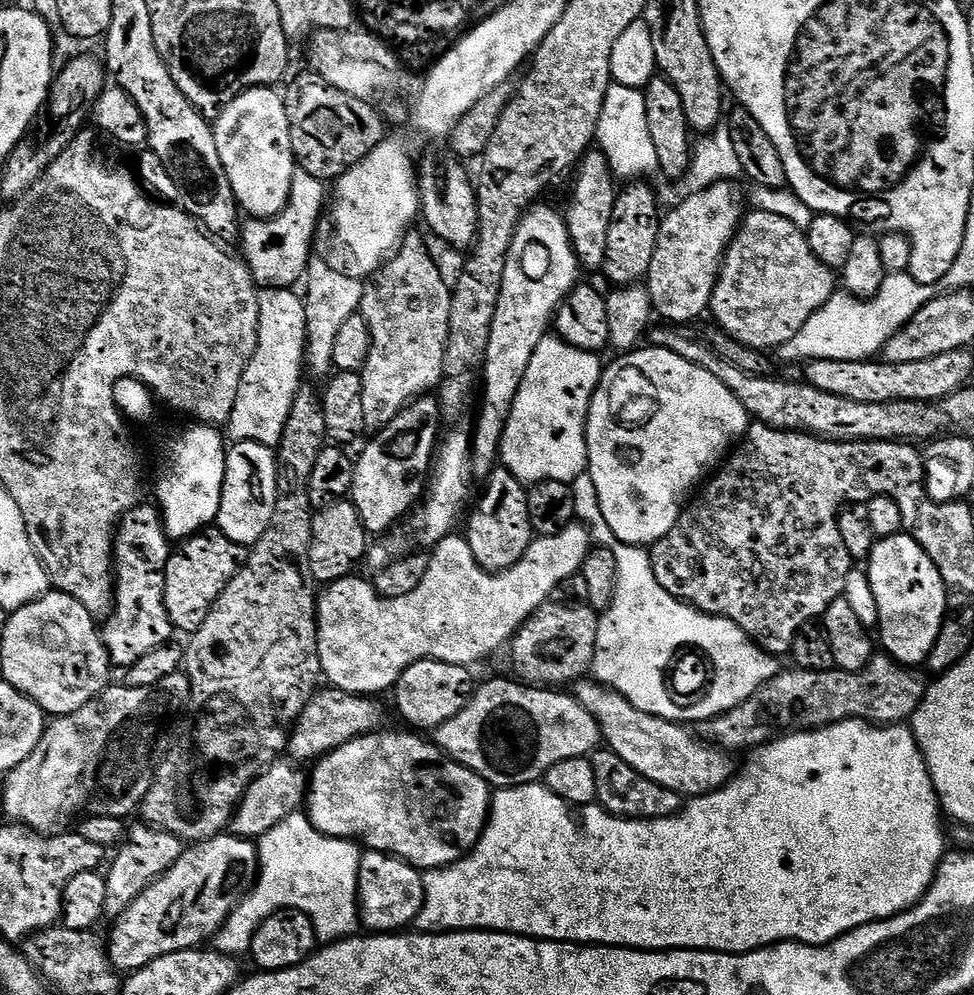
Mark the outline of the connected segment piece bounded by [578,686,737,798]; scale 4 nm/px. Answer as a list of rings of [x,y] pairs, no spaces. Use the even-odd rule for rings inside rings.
[[[604,686],[595,687],[584,688],[578,692],[580,703],[584,704],[586,710],[590,710],[592,717],[600,723],[603,743],[615,752],[618,758],[622,758],[622,762],[626,762],[634,770],[638,770],[647,780],[653,780],[655,784],[661,784],[664,788],[679,792],[681,797],[691,798],[714,792],[717,788],[724,787],[732,779],[737,768],[735,762],[732,761],[733,753],[731,751],[701,738],[697,733],[696,737],[690,729],[676,724],[675,719],[664,720],[662,717],[640,712],[616,691],[609,690]]]

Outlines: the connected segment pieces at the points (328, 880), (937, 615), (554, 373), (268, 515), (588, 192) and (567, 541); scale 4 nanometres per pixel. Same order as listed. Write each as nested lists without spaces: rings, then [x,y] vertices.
[[[307,815],[287,816],[278,826],[274,826],[258,840],[258,879],[251,892],[237,904],[236,909],[228,915],[228,920],[220,927],[214,937],[215,951],[224,956],[237,958],[251,953],[252,936],[258,926],[270,914],[282,908],[302,910],[316,926],[316,935],[321,941],[342,940],[353,935],[362,921],[358,915],[358,878],[360,877],[361,849],[351,839],[328,836],[312,825]]]
[[[897,534],[873,543],[866,571],[878,602],[883,651],[898,664],[923,665],[934,650],[950,612],[950,593],[938,566],[918,541],[907,534]]]
[[[557,335],[544,336],[535,348],[534,357],[527,367],[526,377],[516,395],[511,414],[508,416],[507,436],[500,442],[500,451],[505,467],[516,480],[531,486],[542,481],[562,481],[573,483],[587,471],[588,441],[587,419],[592,396],[603,375],[603,363],[593,353],[570,347]]]
[[[256,441],[233,443],[226,452],[226,474],[222,486],[220,512],[216,515],[219,531],[234,542],[251,546],[258,543],[272,524],[278,490],[278,456],[271,447]]]
[[[600,150],[584,153],[584,159],[575,169],[575,176],[576,185],[572,188],[572,201],[568,204],[568,212],[566,211],[568,233],[572,245],[576,247],[576,257],[580,259],[581,269],[600,270],[603,269],[608,254],[608,227],[612,225],[612,212],[616,209],[618,199],[615,184],[617,181],[614,179],[609,157]]]
[[[573,522],[553,536],[533,539],[526,554],[513,568],[504,572],[487,572],[474,558],[472,547],[463,535],[448,534],[430,552],[431,560],[418,588],[400,598],[381,595],[371,583],[359,580],[359,575],[334,580],[319,597],[324,601],[324,632],[317,629],[320,670],[327,683],[343,692],[380,694],[395,689],[400,675],[419,660],[441,660],[447,664],[473,666],[491,652],[507,645],[538,609],[553,599],[552,591],[564,584],[584,567],[588,553],[593,551],[592,536]]]

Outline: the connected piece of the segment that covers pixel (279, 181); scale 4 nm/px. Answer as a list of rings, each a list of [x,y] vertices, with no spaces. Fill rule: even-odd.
[[[272,86],[250,88],[241,92],[238,98],[224,105],[215,117],[214,131],[218,139],[218,154],[222,158],[222,166],[226,170],[226,178],[230,178],[230,186],[236,195],[237,205],[249,217],[273,218],[280,215],[290,203],[291,188],[298,169],[296,151],[292,145],[292,122],[290,108]]]

